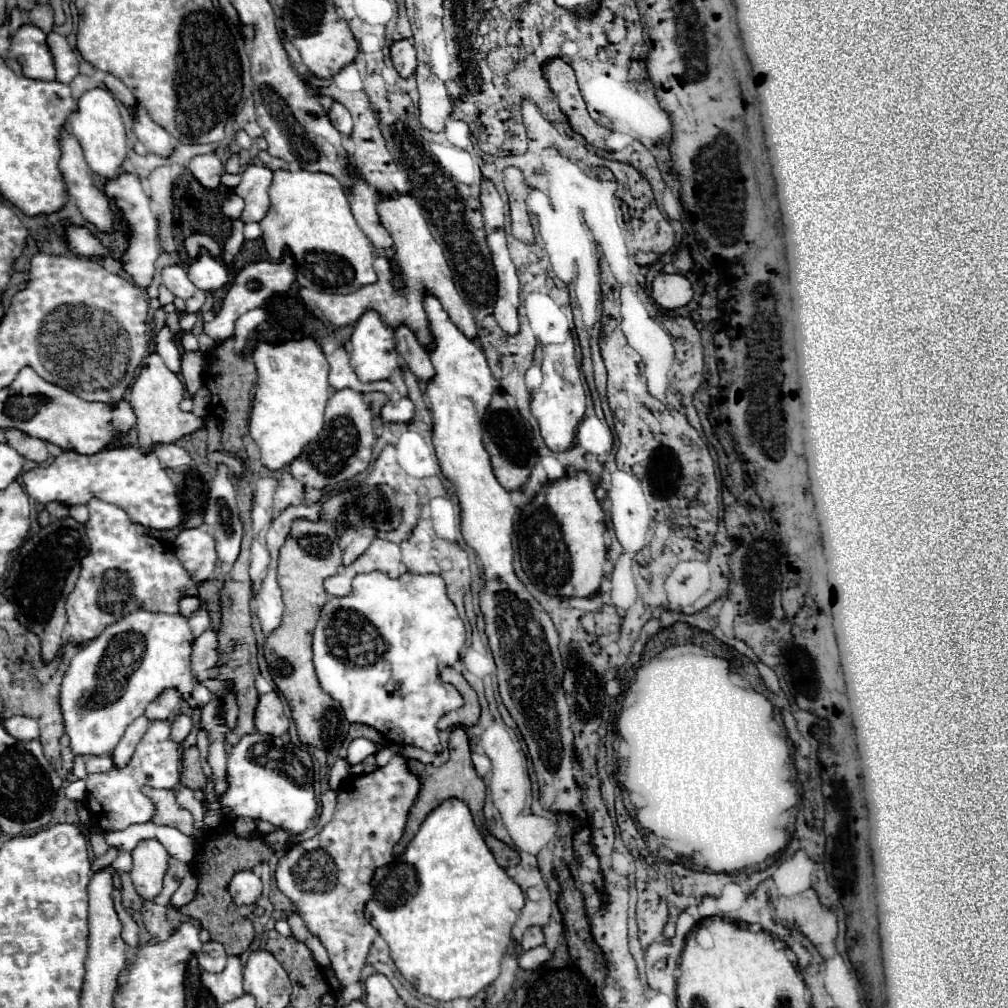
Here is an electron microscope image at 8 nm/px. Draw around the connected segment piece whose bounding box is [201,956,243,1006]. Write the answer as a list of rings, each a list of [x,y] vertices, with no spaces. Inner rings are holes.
[[[229,956],[229,962],[223,972],[219,974],[201,974],[203,984],[209,988],[217,1004],[225,1004],[229,1000],[235,1000],[243,994],[243,964],[239,956]]]

